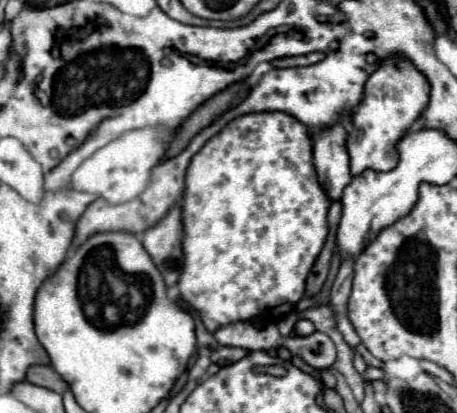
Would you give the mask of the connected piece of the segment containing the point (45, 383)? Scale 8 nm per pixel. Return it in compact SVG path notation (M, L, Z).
M31 366L25 374L25 382L31 382L35 386L43 386L43 388L49 388L53 392L65 392L67 390L67 384L59 378L59 374L49 368L49 366Z

